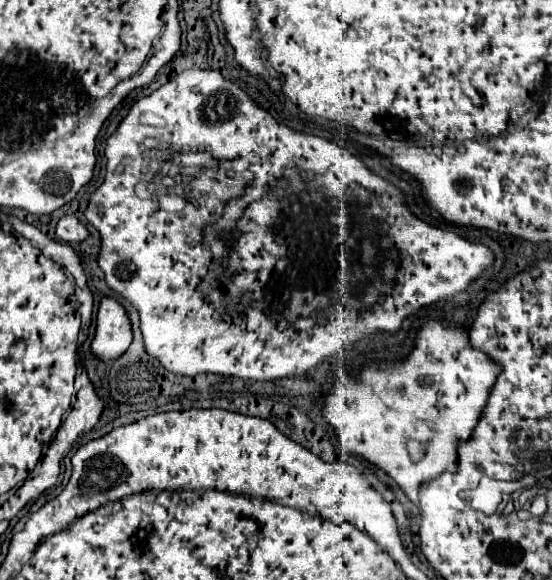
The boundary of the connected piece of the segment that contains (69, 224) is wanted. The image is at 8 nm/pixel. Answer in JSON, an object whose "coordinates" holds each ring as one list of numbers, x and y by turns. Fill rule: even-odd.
{"coordinates":[[64,215,56,225,56,237,58,239,80,239,80,237,90,237,90,231,86,229,86,225,80,223,76,215]]}

